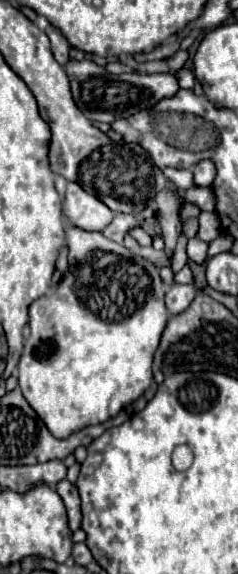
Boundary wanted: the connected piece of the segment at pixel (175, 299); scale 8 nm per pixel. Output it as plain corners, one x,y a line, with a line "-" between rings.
175,283
165,295
165,305
167,305
169,313
177,315
177,313
181,313
181,311
185,311
189,307
189,303
195,299
195,295
197,295
197,291
195,291
193,285

